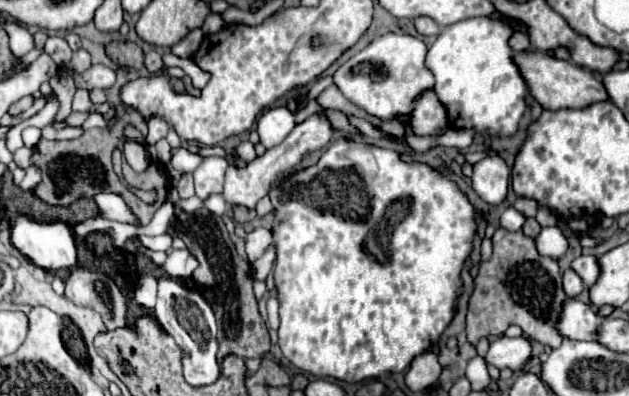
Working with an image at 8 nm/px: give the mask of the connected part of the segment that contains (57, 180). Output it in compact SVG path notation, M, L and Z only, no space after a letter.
M91 129L91 133L85 133L79 139L71 139L71 141L49 141L49 139L41 137L37 147L33 149L31 163L39 165L41 171L43 171L43 179L35 187L35 195L39 199L43 199L45 203L51 203L51 205L71 205L81 195L95 195L99 191L111 191L111 193L123 195L123 199L133 209L133 213L137 213L141 223L147 225L151 221L153 213L157 211L157 207L161 205L161 201L165 199L165 193L167 193L167 183L161 179L157 183L157 187L155 187L157 201L149 205L149 203L143 203L139 197L135 197L121 183L121 179L113 171L113 163L111 163L111 131L107 131L107 129Z

